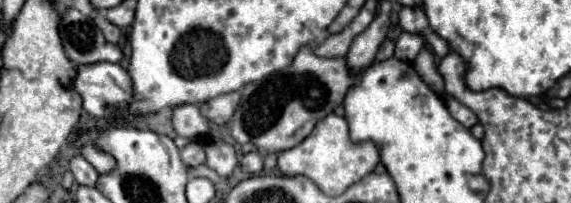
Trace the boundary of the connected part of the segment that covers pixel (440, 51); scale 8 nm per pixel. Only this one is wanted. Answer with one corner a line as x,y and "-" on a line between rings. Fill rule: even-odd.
425,32
425,42
427,42
427,46
431,48
431,52
437,58
443,58
449,52
449,44
443,38
439,38
437,34
433,34
433,32

